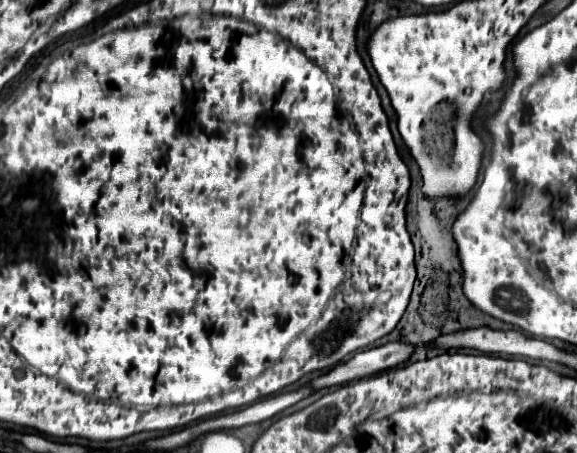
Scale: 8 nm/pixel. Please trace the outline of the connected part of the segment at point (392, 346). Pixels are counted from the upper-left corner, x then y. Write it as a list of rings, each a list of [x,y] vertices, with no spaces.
[[[388,342],[378,348],[370,348],[364,352],[358,352],[348,362],[336,366],[328,374],[312,380],[316,390],[330,388],[330,386],[344,386],[352,380],[360,380],[372,374],[378,374],[382,370],[394,368],[404,364],[412,354],[416,352],[416,346],[410,342]]]

